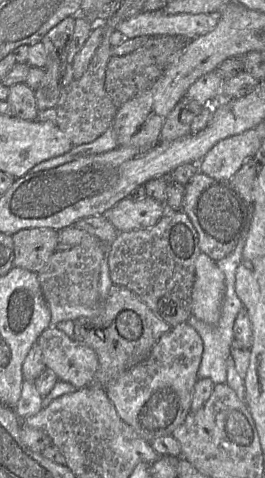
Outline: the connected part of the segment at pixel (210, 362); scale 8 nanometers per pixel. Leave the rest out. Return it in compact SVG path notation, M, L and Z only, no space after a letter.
M246 237L240 238L232 253L219 261L215 261L216 265L225 276L225 293L222 302L221 316L218 323L215 325L210 325L197 319L193 315L187 321L188 324L198 332L203 341L204 350L201 364L198 369L198 379L209 378L215 383L215 385L227 383L227 360L231 356L230 347L234 340L233 327L238 312L243 307L243 303L237 295L235 289L235 273L242 259L242 251L245 246L245 238Z

